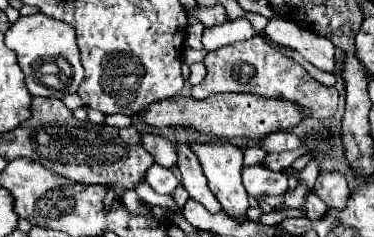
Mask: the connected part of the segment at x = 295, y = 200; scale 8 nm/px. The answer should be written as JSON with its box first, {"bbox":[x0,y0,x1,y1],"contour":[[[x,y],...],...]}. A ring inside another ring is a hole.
{"bbox":[282,182,310,208],"contour":[[[298,182],[298,186],[294,190],[288,190],[282,200],[288,208],[302,208],[304,206],[304,196],[310,192],[310,188],[304,182]]]}

